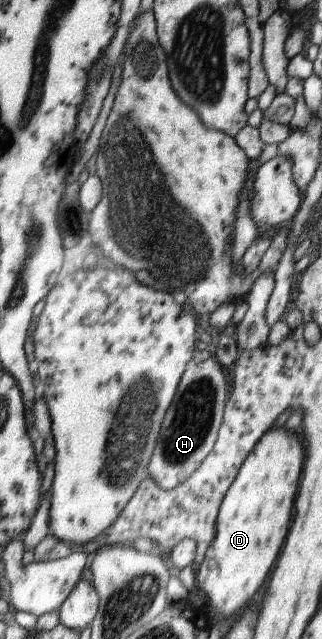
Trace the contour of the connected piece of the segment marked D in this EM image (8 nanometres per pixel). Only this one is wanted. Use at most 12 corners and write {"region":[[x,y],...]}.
{"region":[[269,427],[217,518],[195,589],[212,622],[262,588],[304,454]]}

